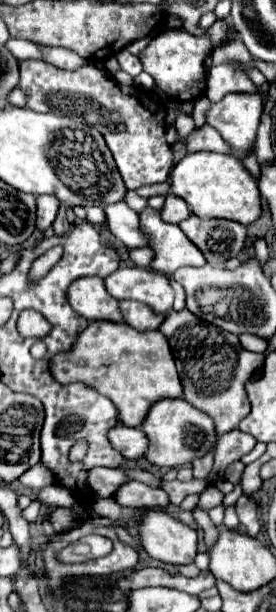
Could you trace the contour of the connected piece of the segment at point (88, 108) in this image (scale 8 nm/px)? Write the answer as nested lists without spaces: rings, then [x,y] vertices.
[[[23,60],[19,62],[19,72],[19,86],[27,96],[27,108],[81,120],[95,126],[105,136],[127,188],[137,190],[143,184],[165,182],[169,178],[173,154],[165,140],[163,108],[149,94],[141,92],[139,88],[119,84],[93,64],[67,72],[57,66],[49,66],[49,62]]]

